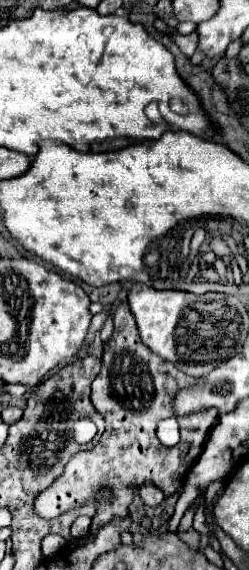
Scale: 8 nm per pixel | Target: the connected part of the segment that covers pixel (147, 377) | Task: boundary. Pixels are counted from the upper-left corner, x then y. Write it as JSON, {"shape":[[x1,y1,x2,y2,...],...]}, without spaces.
{"shape":[[127,301,117,305,113,321,113,335,107,343,103,343,103,367,91,387,91,401,95,409,103,415,107,429,101,441,91,451,81,451,73,455,73,459,65,467,65,473,35,499,35,511,41,517,49,519,95,499,101,489,109,487,113,491,113,499,101,499,97,515,93,517,91,533,97,533,113,519,125,519,129,515,127,507,133,501,133,489,137,489,141,483,157,485,167,497,181,491,187,473,199,459,207,435,215,427,219,417,217,411,205,411,185,419,177,419,181,439,175,447,163,447,155,435,157,423,173,415,171,401,177,387,187,387,189,383,193,383,193,377,177,371,173,363,161,359,143,345]]}

